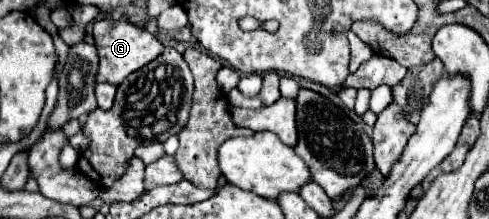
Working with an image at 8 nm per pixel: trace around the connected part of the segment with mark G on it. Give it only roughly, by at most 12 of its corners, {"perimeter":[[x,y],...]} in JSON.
{"perimeter":[[114,19],[94,23],[98,83],[120,85],[160,57],[148,31]]}

